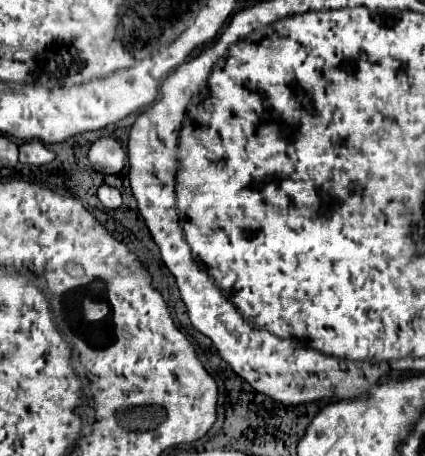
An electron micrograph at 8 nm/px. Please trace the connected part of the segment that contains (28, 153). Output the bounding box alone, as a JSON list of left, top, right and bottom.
[20,142,54,166]

